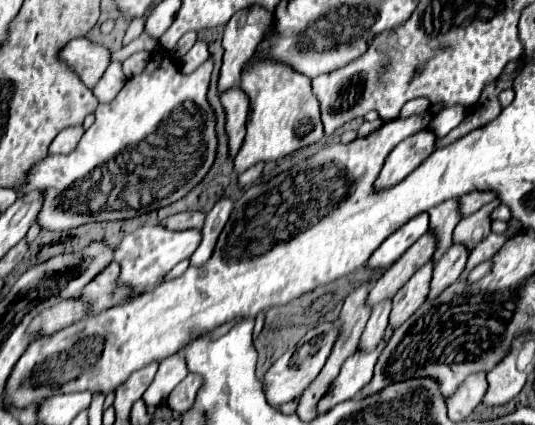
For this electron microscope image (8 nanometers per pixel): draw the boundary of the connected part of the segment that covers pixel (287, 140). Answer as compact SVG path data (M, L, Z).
M270 60L254 64L242 78L242 92L250 98L250 116L246 122L244 144L234 158L234 172L242 174L244 170L260 164L280 160L304 146L320 142L324 136L318 100L312 94L310 78L294 72L284 64Z

